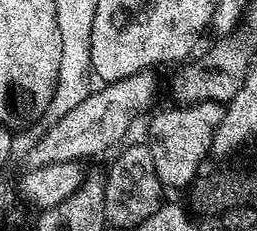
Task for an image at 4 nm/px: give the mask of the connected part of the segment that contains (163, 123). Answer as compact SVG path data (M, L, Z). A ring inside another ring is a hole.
M201 102L192 106L174 105L173 110L163 110L150 115L145 145L153 156L157 168L157 180L168 191L186 191L196 178L200 177L199 165L211 154L213 136L223 119L224 103ZM155 114L155 115L154 115Z

